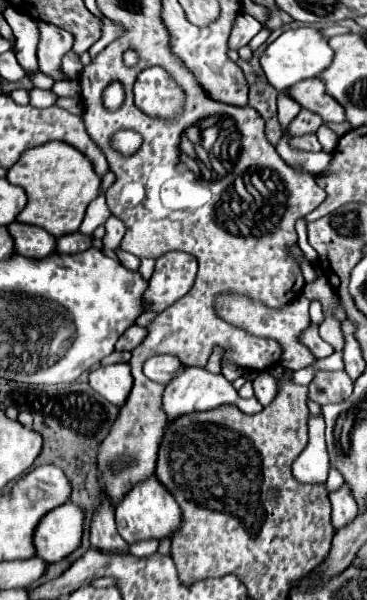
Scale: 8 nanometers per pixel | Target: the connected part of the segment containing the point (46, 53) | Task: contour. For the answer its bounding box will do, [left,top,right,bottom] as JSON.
[37,23,73,79]

